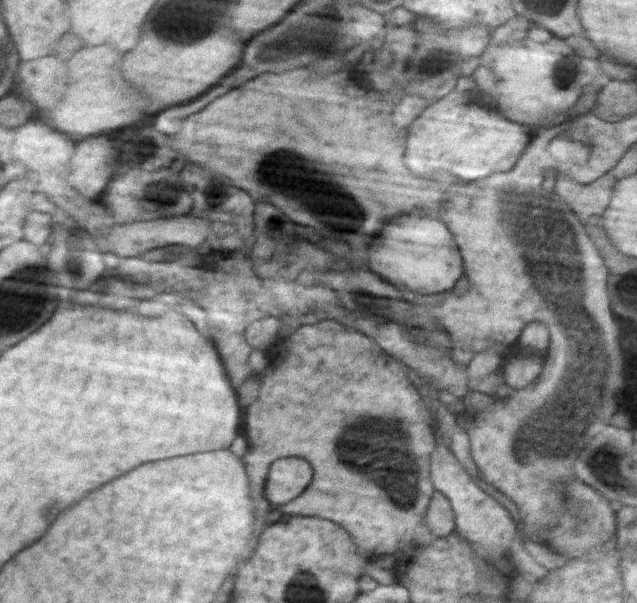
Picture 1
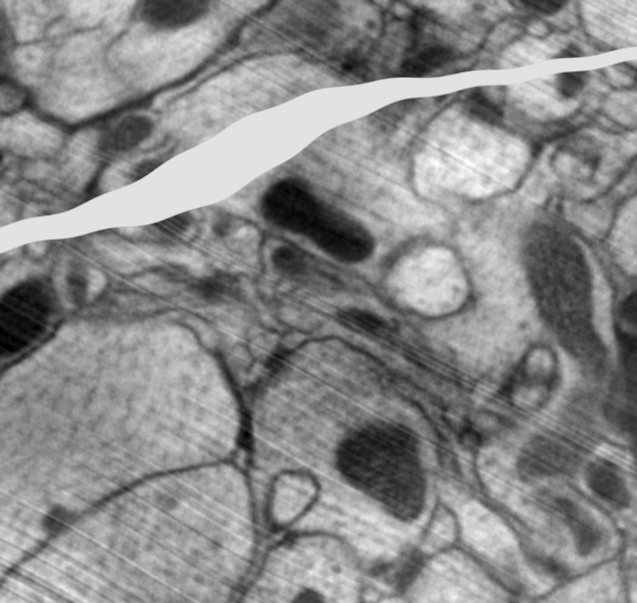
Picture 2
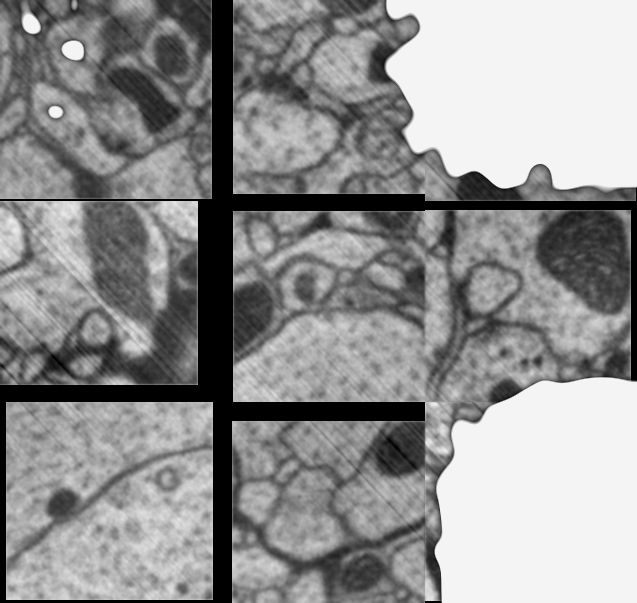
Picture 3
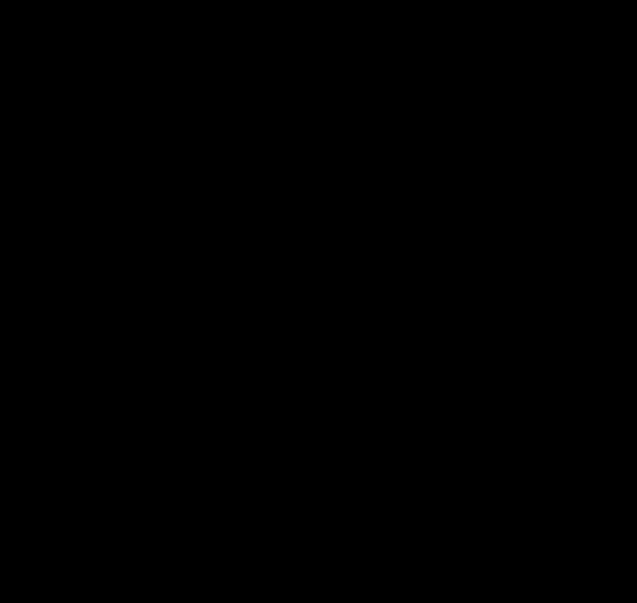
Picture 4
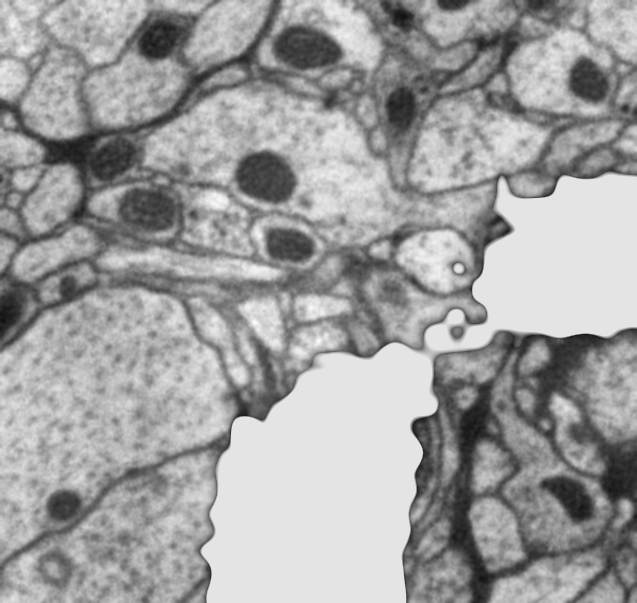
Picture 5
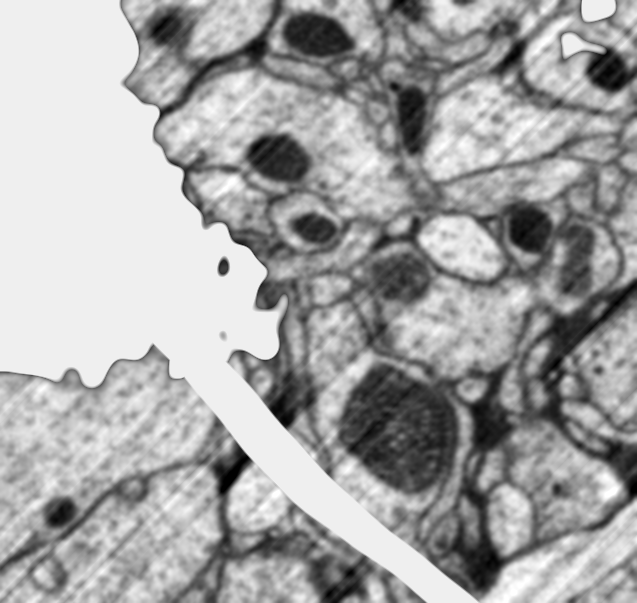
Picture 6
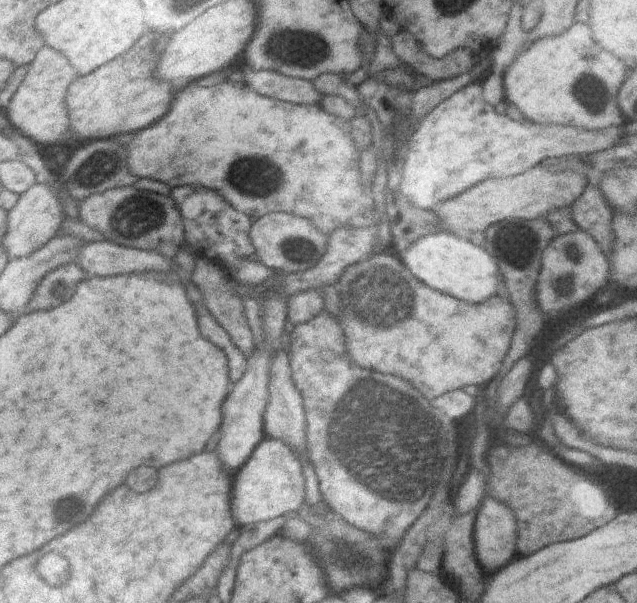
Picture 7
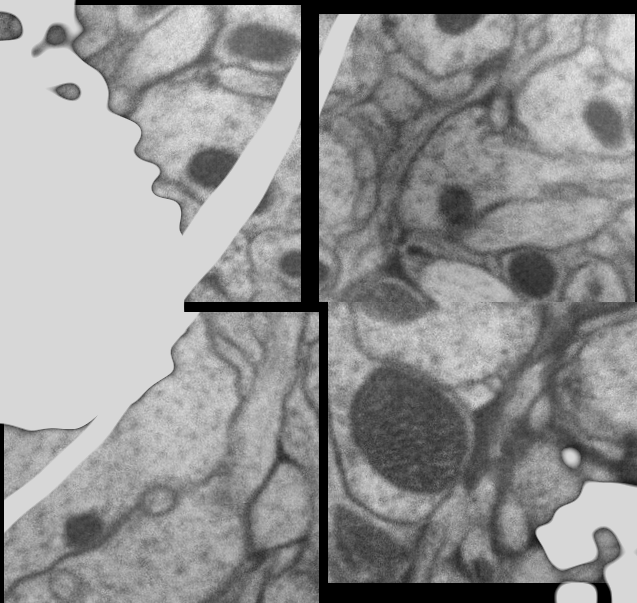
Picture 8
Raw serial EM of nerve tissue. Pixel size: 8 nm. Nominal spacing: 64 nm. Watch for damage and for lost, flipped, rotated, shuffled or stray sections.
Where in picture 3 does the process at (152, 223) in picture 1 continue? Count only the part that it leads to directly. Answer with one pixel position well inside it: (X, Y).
(345, 250)

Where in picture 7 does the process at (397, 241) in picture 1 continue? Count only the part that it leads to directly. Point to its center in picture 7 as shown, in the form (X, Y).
(447, 262)

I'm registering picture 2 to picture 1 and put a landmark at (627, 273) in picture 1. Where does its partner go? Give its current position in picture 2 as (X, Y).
(632, 293)

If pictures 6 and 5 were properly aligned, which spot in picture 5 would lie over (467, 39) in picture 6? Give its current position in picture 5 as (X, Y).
(454, 52)

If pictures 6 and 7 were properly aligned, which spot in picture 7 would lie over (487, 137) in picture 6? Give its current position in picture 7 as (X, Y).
(472, 152)

